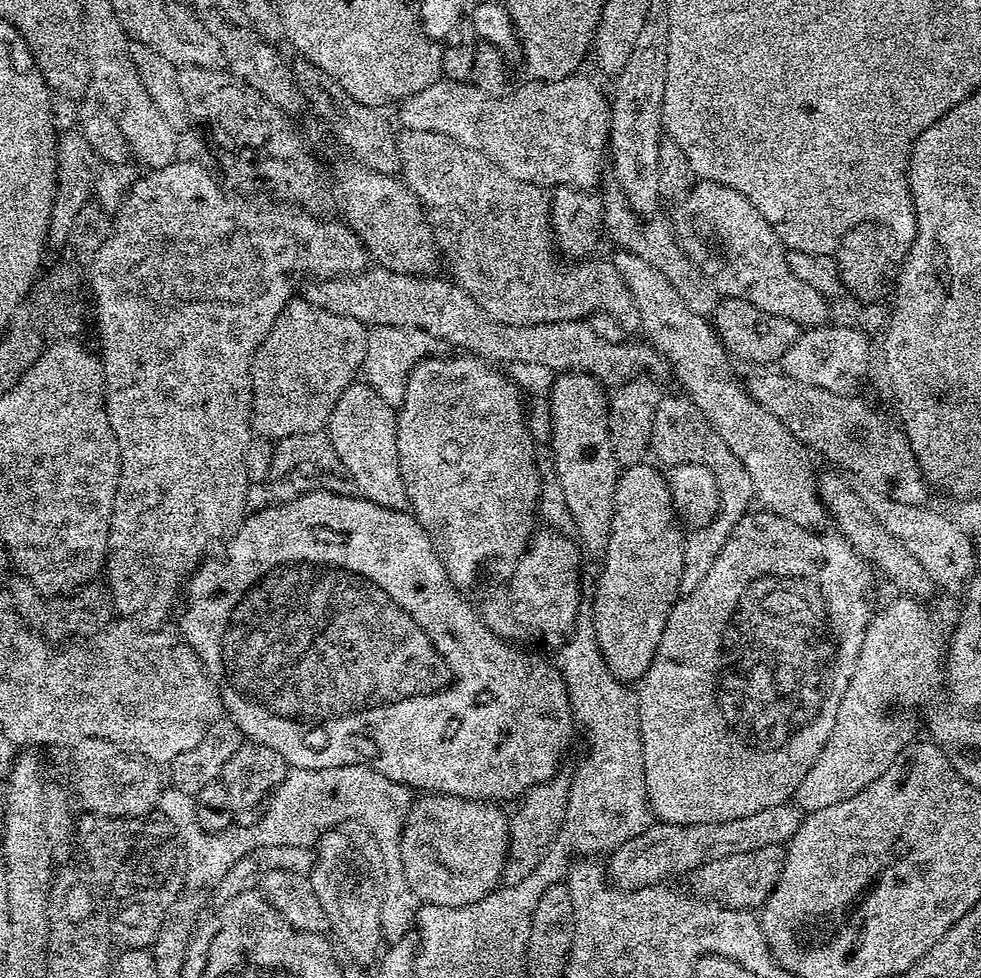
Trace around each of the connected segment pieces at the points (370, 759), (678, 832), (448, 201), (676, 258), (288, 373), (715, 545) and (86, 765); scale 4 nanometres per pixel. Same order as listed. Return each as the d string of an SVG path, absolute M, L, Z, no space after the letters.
M322 491L306 492L302 496L289 499L285 504L288 505L283 508L279 502L276 502L271 507L262 509L261 512L251 513L250 520L252 520L252 524L248 524L249 522L241 523L227 537L226 545L228 544L228 553L225 554L224 560L205 559L200 567L192 573L186 584L188 605L185 606L184 613L180 616L180 628L178 627L179 635L184 637L184 641L194 650L194 654L198 654L198 658L204 664L212 684L218 690L220 695L219 703L222 705L223 711L224 708L228 711L225 713L240 727L249 741L261 744L262 746L270 746L270 750L278 750L278 754L282 754L284 761L292 768L314 770L315 768L341 768L342 766L364 764L366 767L373 768L378 774L382 774L394 782L405 784L410 790L421 788L419 791L424 794L461 796L467 800L483 800L485 802L505 802L504 800L512 799L515 801L517 798L523 797L524 793L528 792L536 784L551 780L553 776L557 775L559 768L556 767L559 766L560 759L564 756L564 751L571 746L572 735L577 735L578 732L578 725L572 718L572 707L566 694L566 682L562 682L562 674L556 669L555 663L551 659L543 660L540 656L527 656L520 649L523 647L503 640L501 636L494 634L485 626L483 620L480 619L479 611L473 605L471 608L460 597L463 596L461 591L456 589L450 582L450 578L444 569L444 563L440 561L440 553L430 533L416 521L411 511L378 506L373 500L357 498L355 495L339 496L333 492Z
M785 802L778 806L766 806L766 810L758 810L758 814L746 814L746 818L734 818L730 822L653 822L642 834L612 849L606 860L608 878L613 888L620 888L623 892L654 888L663 885L667 876L678 872L690 874L707 860L726 858L726 854L762 850L762 846L787 845L794 838L801 819L802 813L795 803Z
M400 128L396 132L396 145L402 179L424 208L446 268L448 264L447 275L466 290L466 294L470 294L470 298L474 298L490 318L510 326L534 326L582 320L591 317L591 312L605 312L610 319L620 323L622 331L641 331L638 306L611 259L580 258L568 262L568 265L552 260L554 241L552 219L548 213L550 196L539 184L507 176L497 164L490 162L490 158L470 146L448 140L446 134Z
M619 190L603 193L602 199L604 201L604 232L612 235L613 242L617 244L615 247L650 262L650 265L654 266L671 286L674 286L679 297L694 314L711 317L722 297L715 286L708 281L706 274L702 274L702 270L698 270L698 266L694 266L694 262L690 262L690 258L680 248L676 240L676 231L672 229L671 223L667 219L656 220L657 218L637 216L636 211L628 205L628 199Z
M303 298L289 300L280 311L270 334L258 346L252 359L252 431L270 441L290 438L290 434L318 432L328 427L328 419L342 394L361 375L366 358L368 328L349 316L322 310Z
M661 395L658 410L654 410L654 426L652 427L651 455L661 460L664 466L674 464L693 464L704 466L714 474L720 491L720 509L716 516L706 526L693 528L685 535L684 553L682 554L682 582L680 583L680 596L691 594L703 580L706 574L714 567L718 554L722 554L722 546L734 534L736 523L749 515L754 504L756 491L750 482L750 474L746 474L746 466L738 462L726 442L712 428L706 417L695 407L687 395L680 396Z
M102 738L75 741L72 752L72 780L84 812L103 816L143 816L160 803L162 783L157 765Z

